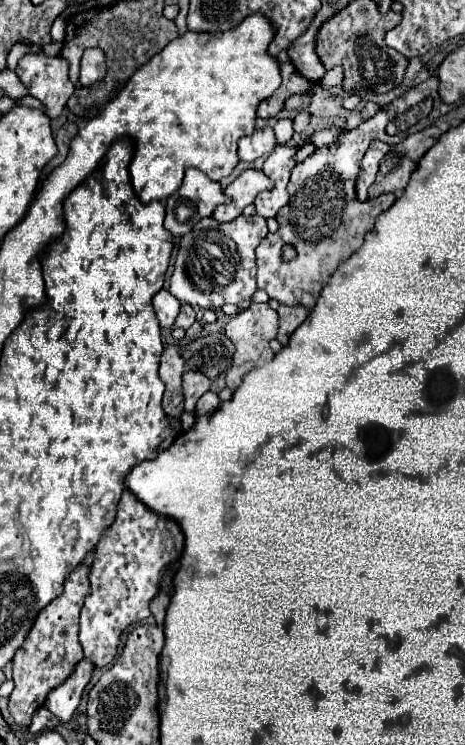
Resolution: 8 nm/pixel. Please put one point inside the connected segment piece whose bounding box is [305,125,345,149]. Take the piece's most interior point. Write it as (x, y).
(328, 137)

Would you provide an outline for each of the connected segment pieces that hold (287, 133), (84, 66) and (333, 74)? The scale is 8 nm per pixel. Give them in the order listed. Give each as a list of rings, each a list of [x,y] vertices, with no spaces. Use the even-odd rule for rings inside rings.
[[[279,119],[273,125],[273,131],[275,131],[277,143],[287,143],[293,137],[293,121],[291,119]]]
[[[87,48],[80,64],[79,82],[81,85],[93,85],[105,77],[106,58],[99,48]]]
[[[333,67],[323,75],[319,85],[321,87],[333,87],[333,85],[341,85],[341,81],[343,81],[343,67]]]

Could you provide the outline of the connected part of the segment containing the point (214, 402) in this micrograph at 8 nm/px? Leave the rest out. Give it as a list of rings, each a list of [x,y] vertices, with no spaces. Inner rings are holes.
[[[207,391],[199,401],[197,401],[197,415],[207,415],[207,413],[213,413],[217,407],[219,407],[219,397],[217,393],[213,391]]]

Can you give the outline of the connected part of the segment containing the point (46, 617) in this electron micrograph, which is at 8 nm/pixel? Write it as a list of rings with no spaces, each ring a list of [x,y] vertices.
[[[79,565],[77,569],[73,569],[73,573],[65,579],[63,593],[37,615],[23,647],[13,657],[15,689],[9,697],[9,713],[21,727],[29,727],[31,715],[45,703],[47,693],[59,687],[69,677],[75,663],[83,659],[83,649],[79,645],[77,635],[79,635],[79,611],[85,595],[89,593],[87,575],[89,575],[87,565]]]

